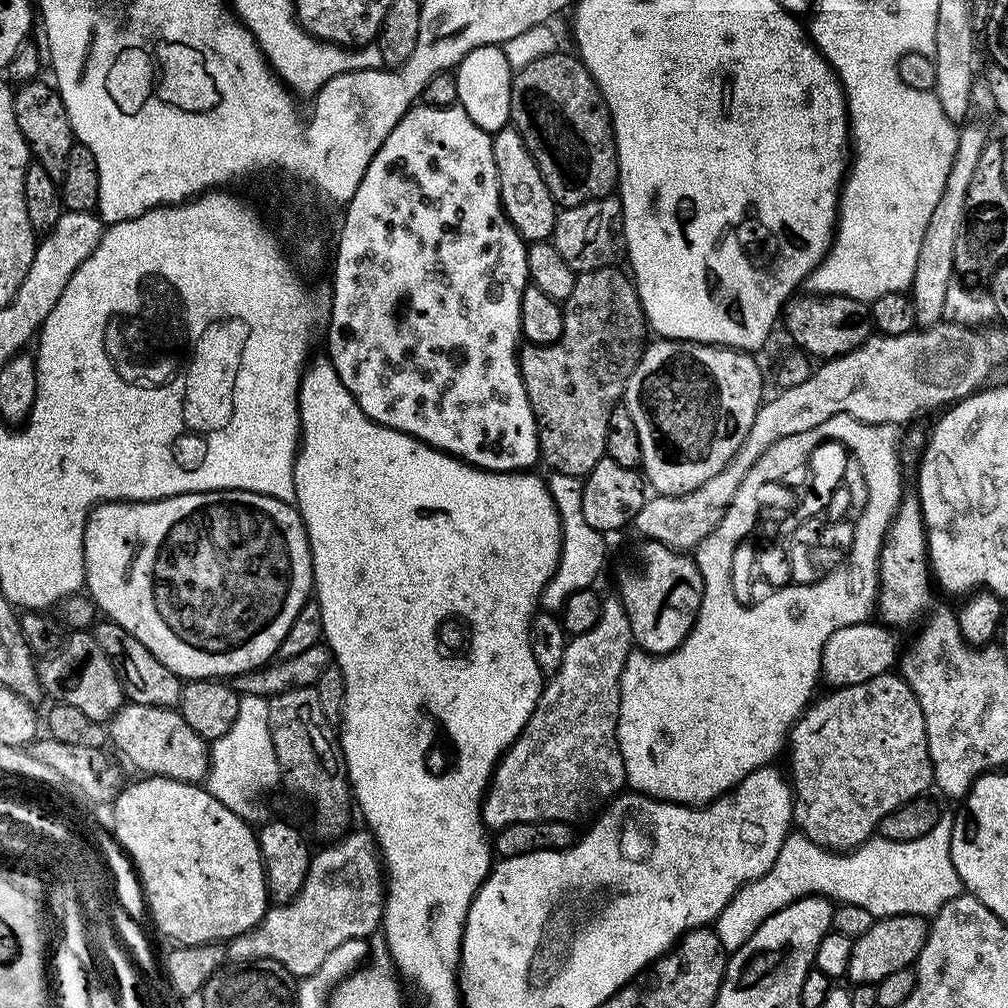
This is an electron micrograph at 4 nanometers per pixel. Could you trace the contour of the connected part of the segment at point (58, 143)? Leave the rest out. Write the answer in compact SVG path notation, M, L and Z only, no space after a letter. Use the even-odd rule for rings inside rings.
M40 78L32 79L28 83L21 83L15 89L14 110L16 121L35 163L40 164L42 169L50 174L50 178L60 182L66 174L66 162L70 158L70 150L74 143L72 123L60 93L51 83L43 84L42 81Z

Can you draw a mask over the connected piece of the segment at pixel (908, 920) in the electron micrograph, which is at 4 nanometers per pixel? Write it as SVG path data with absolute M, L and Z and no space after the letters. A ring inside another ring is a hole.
M885 916L873 919L870 930L852 941L847 979L852 980L853 985L879 985L880 980L887 976L892 976L903 968L911 969L920 956L922 946L926 946L929 927L929 921L923 916Z

